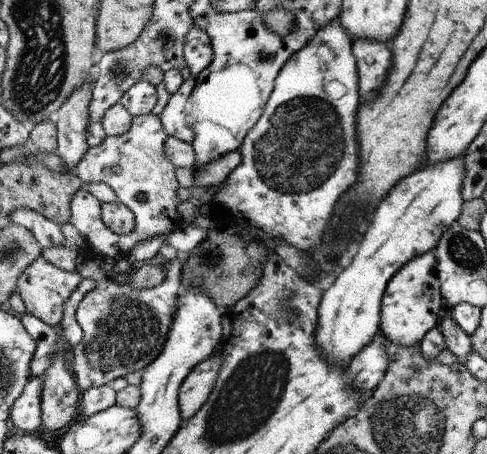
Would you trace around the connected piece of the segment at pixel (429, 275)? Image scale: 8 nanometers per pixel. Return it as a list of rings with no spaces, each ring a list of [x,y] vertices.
[[[434,251],[426,252],[405,264],[388,284],[384,302],[381,304],[380,332],[391,343],[406,348],[416,346],[436,327],[440,310],[445,304],[440,277],[437,275],[437,264]]]

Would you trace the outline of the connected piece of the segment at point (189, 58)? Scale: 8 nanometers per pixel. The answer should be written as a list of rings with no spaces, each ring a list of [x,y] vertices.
[[[194,27],[187,36],[184,55],[191,76],[198,78],[201,72],[213,62],[213,43],[209,33]]]

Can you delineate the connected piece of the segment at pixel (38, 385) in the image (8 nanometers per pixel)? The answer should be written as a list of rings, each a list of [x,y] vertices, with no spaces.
[[[36,376],[29,380],[28,386],[25,387],[20,398],[16,400],[13,406],[13,421],[16,428],[20,428],[27,433],[39,430],[44,388],[43,376]]]

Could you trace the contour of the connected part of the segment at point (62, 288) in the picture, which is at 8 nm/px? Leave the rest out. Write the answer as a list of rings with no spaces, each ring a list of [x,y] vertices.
[[[40,257],[21,275],[20,282],[17,283],[17,292],[22,297],[26,306],[26,312],[36,316],[48,326],[58,326],[64,318],[64,307],[74,294],[74,291],[81,286],[84,280],[78,270],[66,272],[59,269],[44,257]]]

